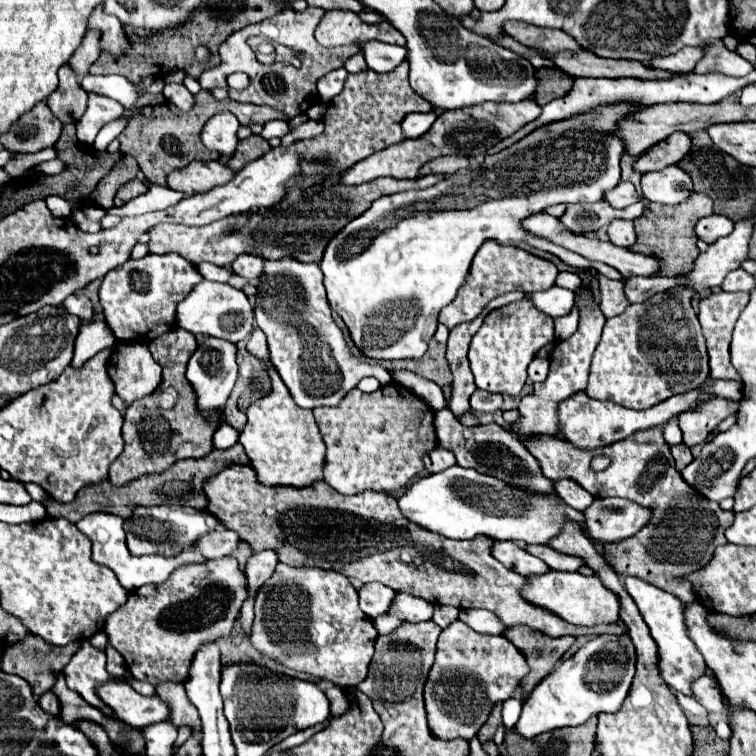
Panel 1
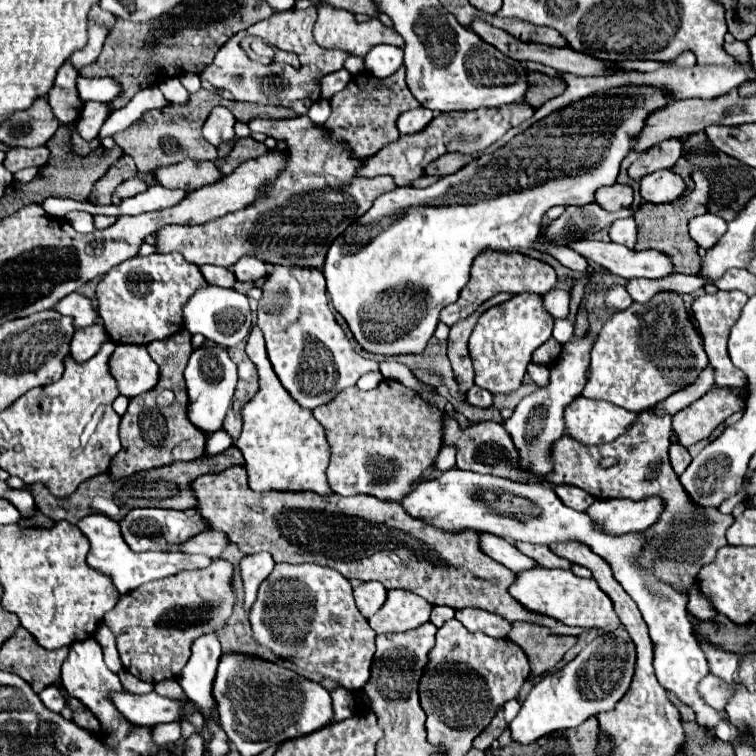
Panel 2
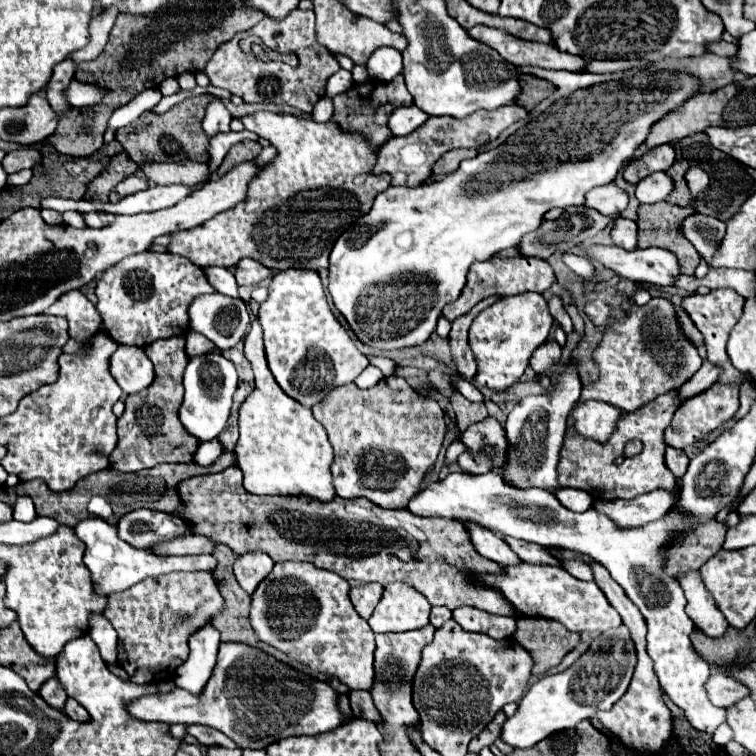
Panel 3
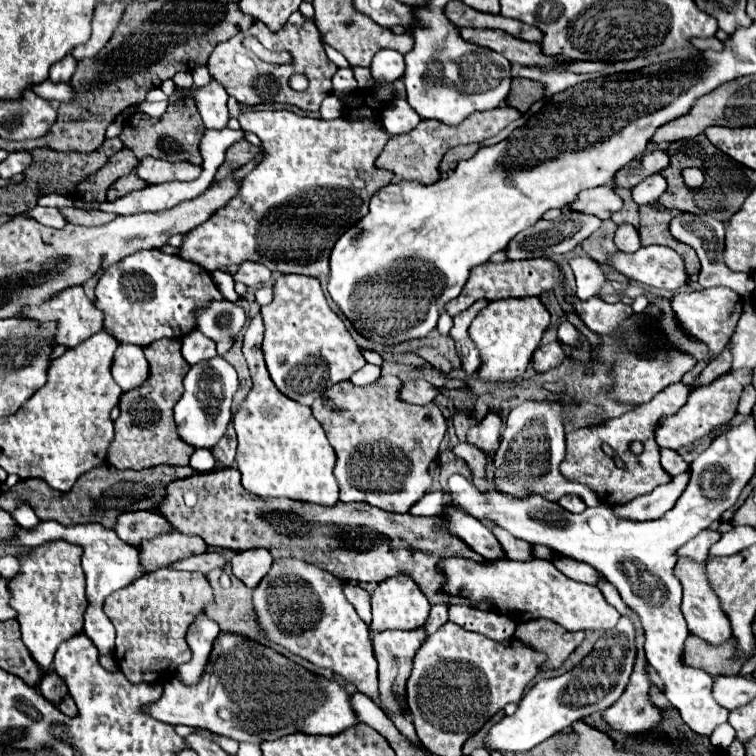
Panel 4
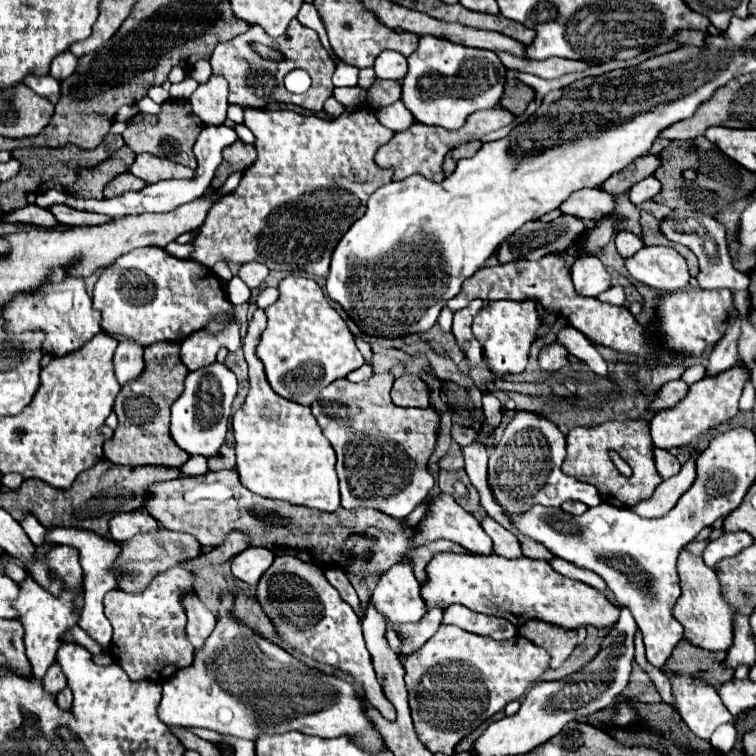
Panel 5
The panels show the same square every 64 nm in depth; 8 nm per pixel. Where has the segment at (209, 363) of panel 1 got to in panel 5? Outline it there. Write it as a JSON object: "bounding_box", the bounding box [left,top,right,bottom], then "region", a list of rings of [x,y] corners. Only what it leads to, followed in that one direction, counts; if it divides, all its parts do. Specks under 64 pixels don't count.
{"bounding_box":[170,362,238,458],"region":[[[214,362],[208,368],[200,368],[188,374],[186,390],[172,404],[170,436],[178,444],[178,448],[188,452],[188,456],[204,456],[204,458],[216,456],[220,446],[226,440],[230,408],[232,408],[236,390],[238,390],[236,374],[232,374],[232,370],[228,370],[220,362]]]}

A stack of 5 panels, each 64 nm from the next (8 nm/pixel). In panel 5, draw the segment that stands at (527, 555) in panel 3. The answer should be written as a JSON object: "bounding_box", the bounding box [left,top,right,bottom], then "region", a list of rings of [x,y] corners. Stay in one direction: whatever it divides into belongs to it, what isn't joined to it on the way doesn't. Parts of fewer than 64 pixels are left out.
{"bounding_box":[480,516,522,558],"region":[[[484,516],[480,520],[480,526],[484,526],[484,532],[492,538],[492,548],[496,554],[504,556],[504,558],[518,558],[522,556],[520,544],[516,540],[514,534],[510,534],[506,528],[502,528],[498,522],[494,522],[492,518]]]}

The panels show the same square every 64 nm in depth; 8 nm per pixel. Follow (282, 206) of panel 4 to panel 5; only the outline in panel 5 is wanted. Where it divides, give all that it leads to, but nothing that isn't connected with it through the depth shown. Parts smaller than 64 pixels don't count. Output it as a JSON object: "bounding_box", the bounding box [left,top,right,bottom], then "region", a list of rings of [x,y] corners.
{"bounding_box":[192,106,394,276],"region":[[[350,106],[346,108],[344,114],[340,114],[338,118],[318,118],[318,116],[302,116],[290,110],[244,110],[244,124],[252,130],[254,134],[254,148],[258,152],[258,158],[254,160],[254,164],[244,172],[238,188],[226,196],[222,196],[220,200],[216,200],[212,204],[212,208],[208,210],[208,218],[204,220],[204,224],[200,226],[200,232],[196,236],[194,244],[194,252],[192,252],[192,260],[212,268],[214,260],[228,260],[228,262],[236,262],[236,264],[246,264],[246,262],[262,262],[266,264],[270,270],[282,270],[282,272],[308,272],[308,274],[316,274],[316,276],[326,276],[328,268],[330,268],[330,256],[332,250],[336,248],[340,236],[344,236],[344,232],[366,212],[366,202],[370,198],[370,194],[374,190],[378,190],[380,186],[384,186],[392,182],[393,169],[380,168],[374,162],[374,154],[378,150],[378,146],[384,146],[394,132],[384,128],[378,120],[376,120],[376,112],[370,106]]]}

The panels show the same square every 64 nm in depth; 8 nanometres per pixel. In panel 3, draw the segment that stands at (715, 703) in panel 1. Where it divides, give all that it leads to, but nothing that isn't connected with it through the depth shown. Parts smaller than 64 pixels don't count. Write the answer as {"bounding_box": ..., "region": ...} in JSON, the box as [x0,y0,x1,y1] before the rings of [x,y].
{"bounding_box":[706,672,750,708],"region":[[[714,672],[710,680],[706,682],[706,692],[708,698],[714,706],[730,708],[744,696],[750,696],[750,688],[746,684],[740,684],[736,678],[728,676],[728,672]]]}

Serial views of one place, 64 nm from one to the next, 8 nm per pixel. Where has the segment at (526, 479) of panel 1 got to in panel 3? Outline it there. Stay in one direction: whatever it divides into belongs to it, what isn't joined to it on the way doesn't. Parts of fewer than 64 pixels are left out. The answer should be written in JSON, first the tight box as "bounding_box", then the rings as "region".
{"bounding_box":[458,416,508,474],"region":[[[488,416],[482,422],[468,426],[468,430],[460,434],[460,442],[464,442],[466,448],[472,452],[472,454],[462,454],[458,458],[462,470],[470,474],[484,474],[488,470],[502,468],[506,460],[508,440],[504,428],[496,418]]]}

